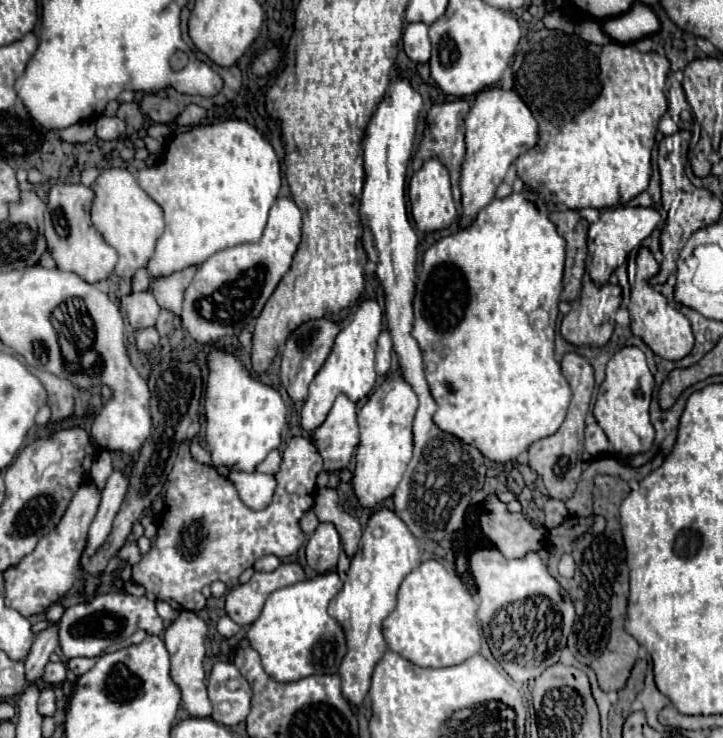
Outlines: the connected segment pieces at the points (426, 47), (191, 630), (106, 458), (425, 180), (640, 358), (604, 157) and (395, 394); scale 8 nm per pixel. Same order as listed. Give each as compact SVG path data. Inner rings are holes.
M413 22L413 24L407 24L407 28L403 32L405 52L417 64L419 62L427 62L429 60L429 54L431 54L431 42L429 42L427 30L429 30L427 24Z
M183 610L179 618L165 630L165 646L171 656L171 678L181 690L181 704L193 718L207 718L211 714L211 702L207 698L205 688L205 672L203 672L203 658L205 658L205 634L207 626L201 618L193 612Z
M107 450L99 452L95 458L93 458L93 464L91 464L91 478L95 480L95 486L97 490L101 492L105 488L105 480L111 476L113 472L113 466L111 466L111 456Z
M435 158L427 160L421 170L417 170L409 180L409 202L411 202L411 214L415 220L415 226L421 232L435 232L441 228L451 226L457 220L457 208L451 196L451 182L447 176L447 170L443 164Z
M637 346L621 348L607 362L607 376L599 386L599 394L593 406L593 416L597 418L597 424L603 428L617 454L635 456L647 452L653 446L655 430L649 420L649 404L654 386L655 380L645 362L645 354Z
M543 28L539 32L535 32L533 38L529 40L529 50L525 50L525 54L523 54L523 64L513 74L513 90L531 108L533 118L539 124L539 140L537 140L537 144L517 158L517 174L519 174L519 178L531 190L543 194L543 198L547 202L565 204L567 208L573 208L573 210L581 210L581 208L587 208L587 206L597 208L597 210L621 206L621 204L629 202L631 198L639 196L641 192L645 192L647 186L649 186L649 178L651 178L651 148L656 143L655 132L657 132L657 124L659 124L661 116L667 112L667 98L665 98L664 94L667 67L669 73L670 62L667 58L655 52L639 52L639 50L635 50L633 44L609 42L607 46L597 46L597 44L581 40L575 34L565 34L565 32L559 32L559 30Z
M401 372L389 374L387 380L375 388L367 398L363 408L357 414L361 424L361 440L355 454L355 472L353 472L353 492L363 508L375 508L383 500L391 498L397 484L407 470L407 464L413 454L413 432L411 422L417 410L417 396L413 388L403 380Z

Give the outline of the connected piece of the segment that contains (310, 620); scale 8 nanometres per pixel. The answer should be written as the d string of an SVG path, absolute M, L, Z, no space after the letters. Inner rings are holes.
M329 572L279 588L267 598L261 616L247 630L247 640L273 680L295 682L313 674L335 674L339 670L347 652L345 634L339 622L327 614L327 606L341 588L343 582L339 576Z

